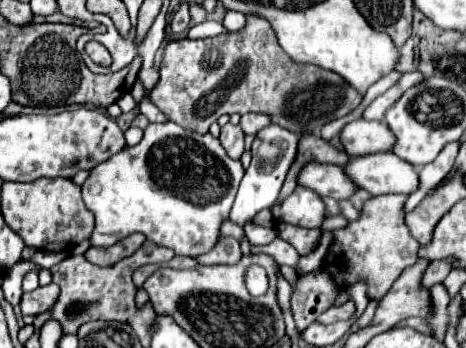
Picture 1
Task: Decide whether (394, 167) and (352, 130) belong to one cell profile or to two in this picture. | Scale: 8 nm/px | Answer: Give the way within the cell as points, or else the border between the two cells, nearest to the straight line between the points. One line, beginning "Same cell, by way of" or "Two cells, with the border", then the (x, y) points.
Two cells, with the border (349, 156), (363, 156), (366, 154), (375, 154), (392, 151)

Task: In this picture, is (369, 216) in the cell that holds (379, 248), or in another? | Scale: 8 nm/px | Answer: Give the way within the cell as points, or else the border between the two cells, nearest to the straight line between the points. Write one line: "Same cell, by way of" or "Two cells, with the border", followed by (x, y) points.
Same cell, by way of (377, 232)

